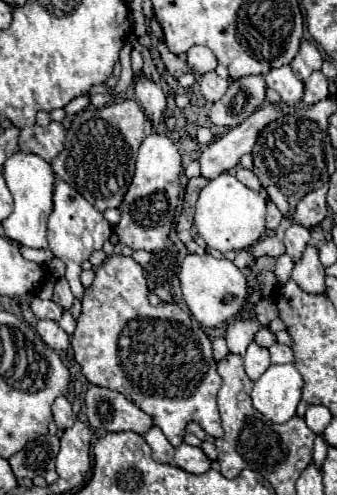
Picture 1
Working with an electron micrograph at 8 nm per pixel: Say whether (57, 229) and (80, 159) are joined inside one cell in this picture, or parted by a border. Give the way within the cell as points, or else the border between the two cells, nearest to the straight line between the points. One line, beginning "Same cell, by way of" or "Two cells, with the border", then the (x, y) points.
Two cells, with the border (57, 178), (66, 181), (88, 203), (91, 203), (100, 213), (104, 214)

